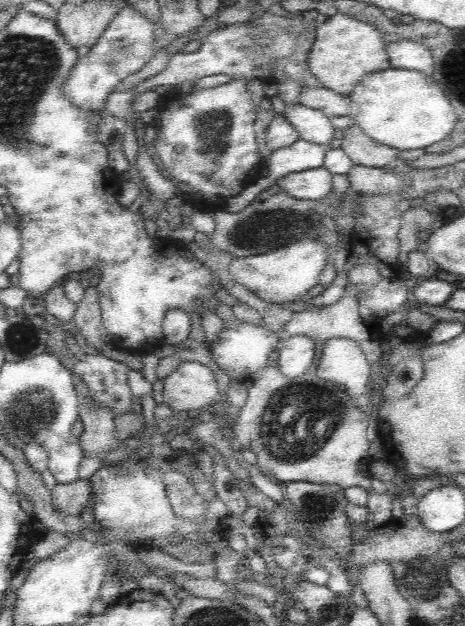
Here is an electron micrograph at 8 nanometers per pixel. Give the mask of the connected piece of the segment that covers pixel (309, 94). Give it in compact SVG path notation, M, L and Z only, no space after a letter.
M302 84L298 102L308 108L319 110L331 119L336 116L349 116L351 97L338 94L322 85L306 87Z

